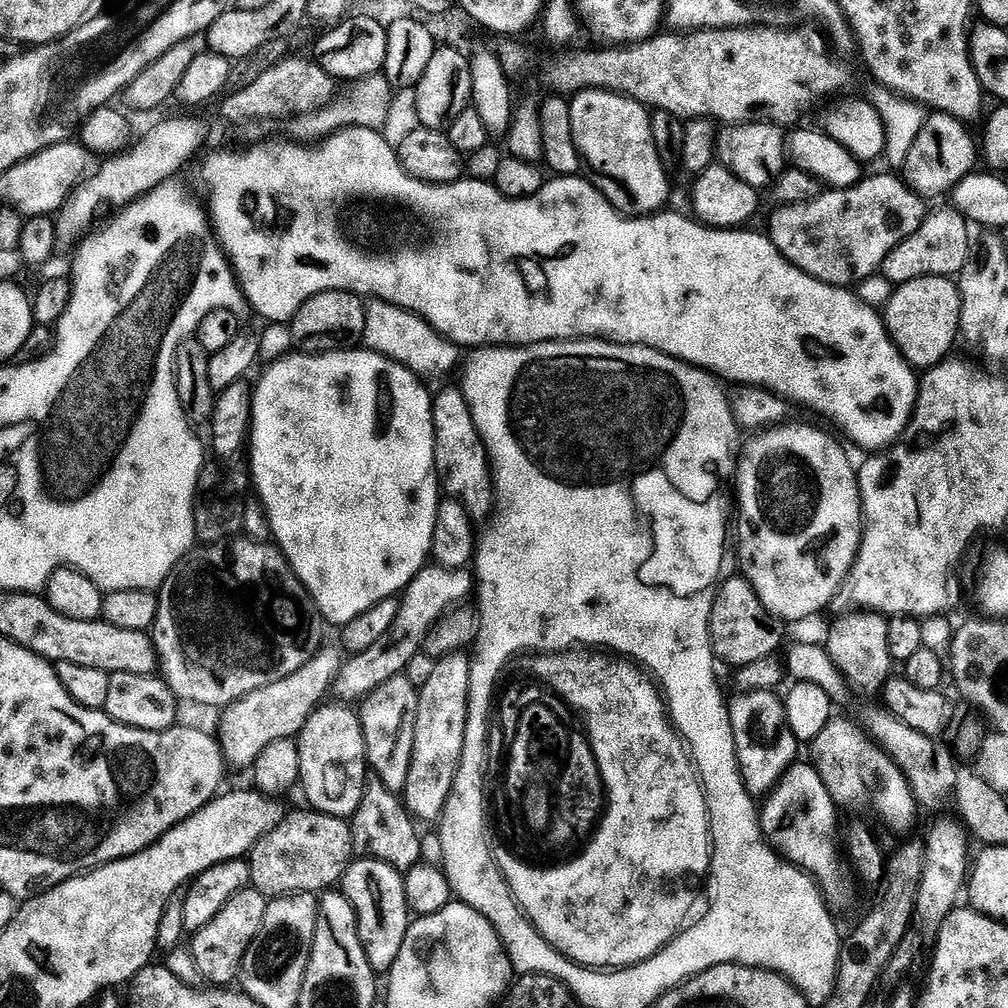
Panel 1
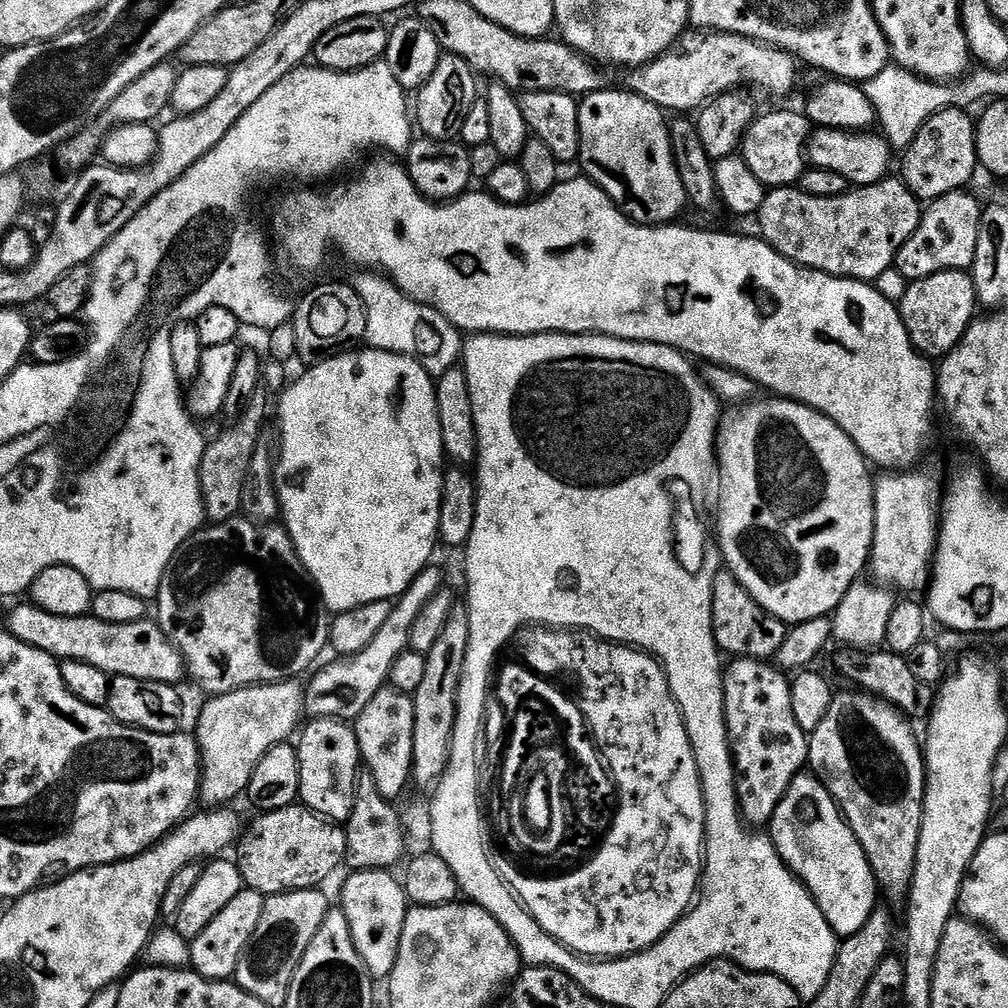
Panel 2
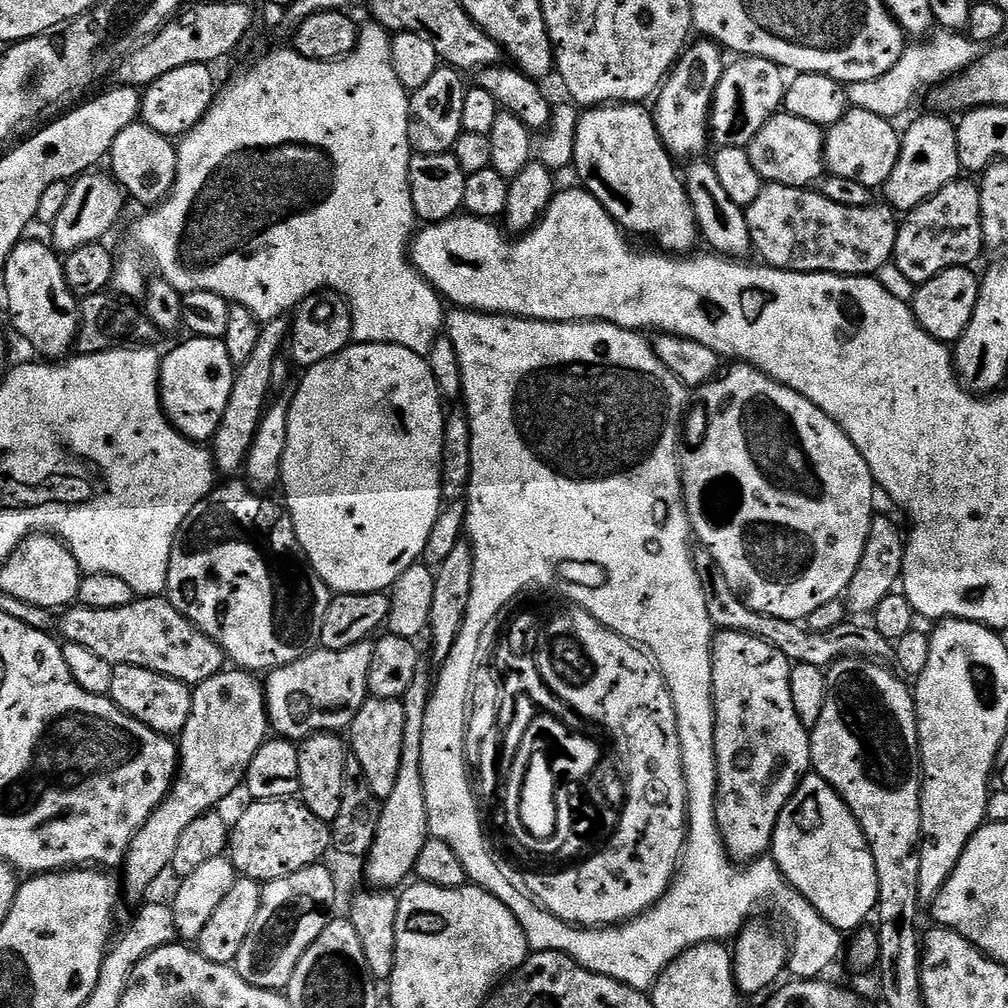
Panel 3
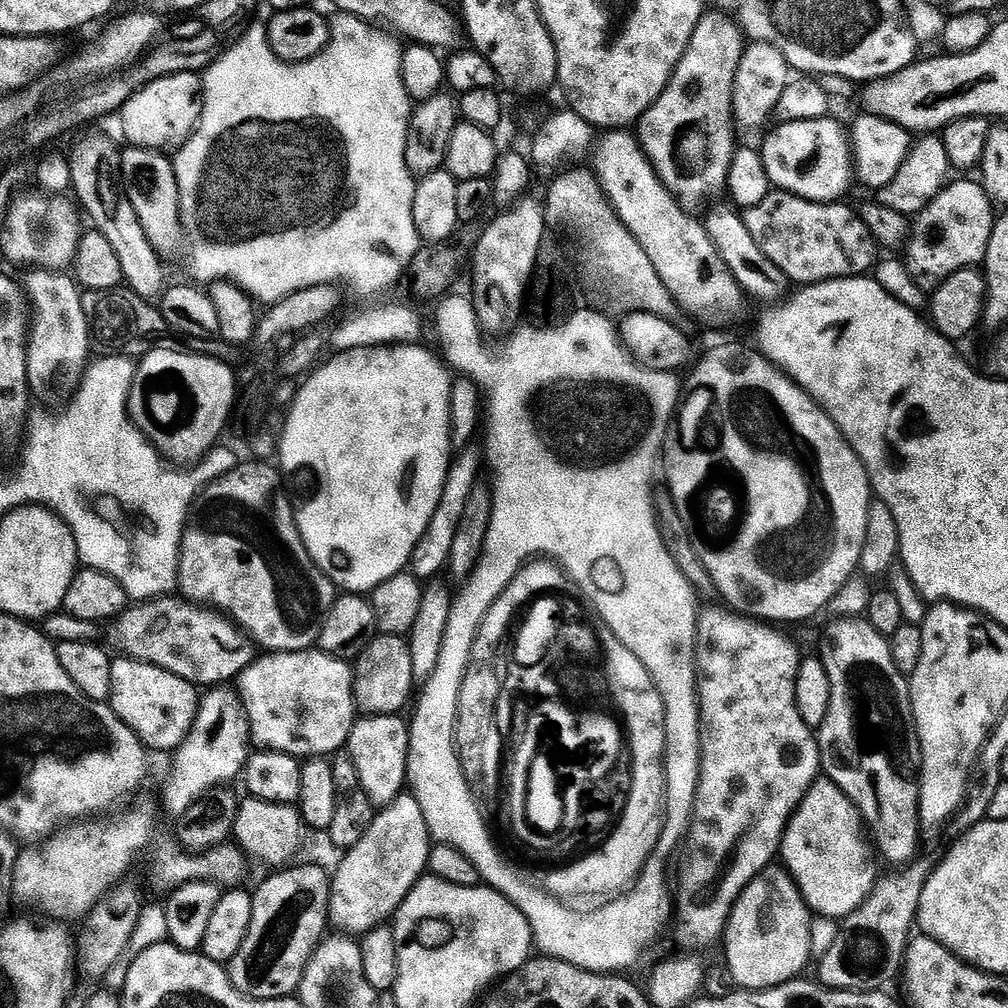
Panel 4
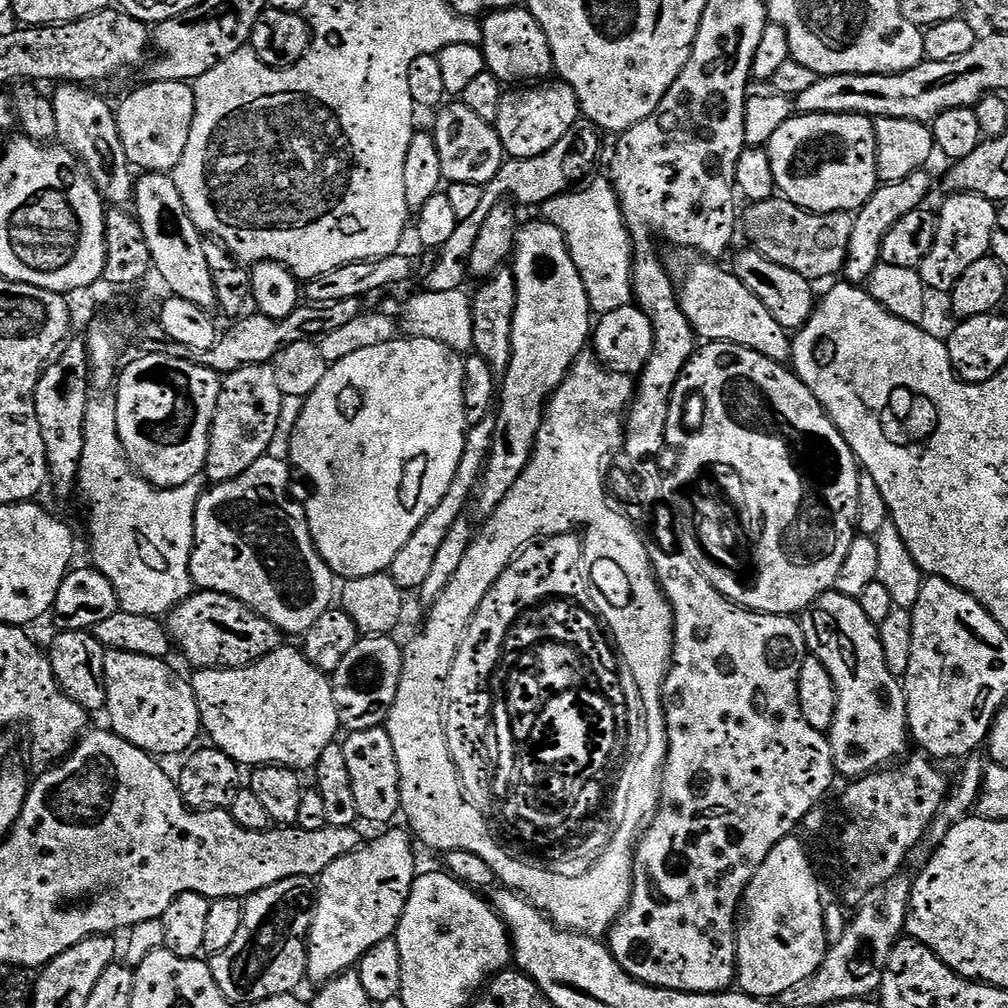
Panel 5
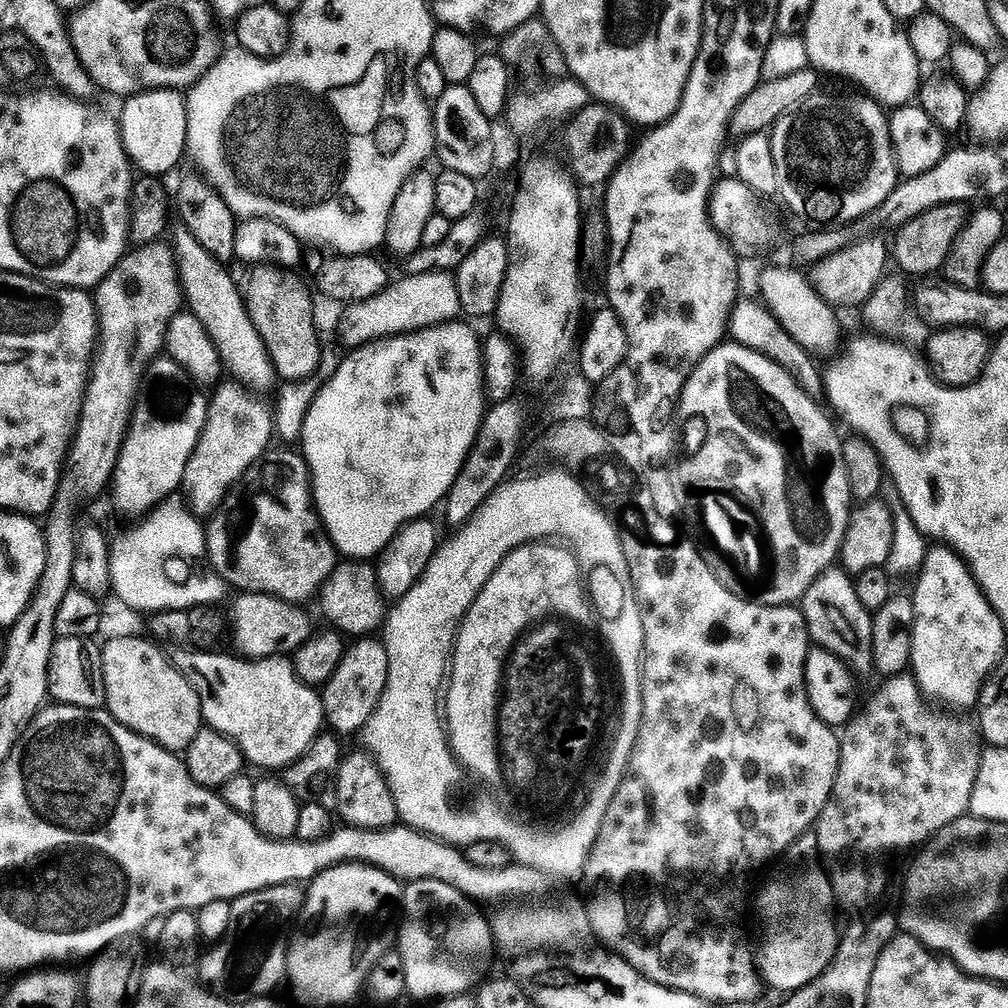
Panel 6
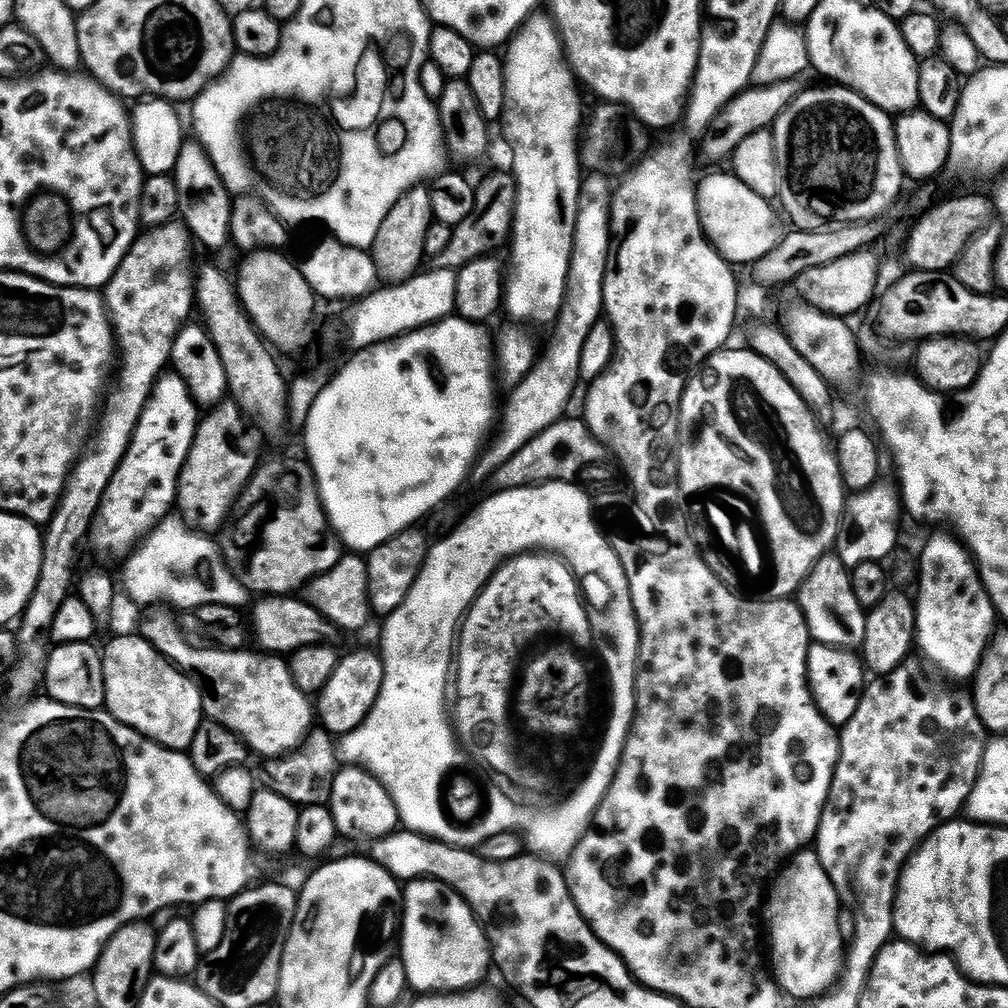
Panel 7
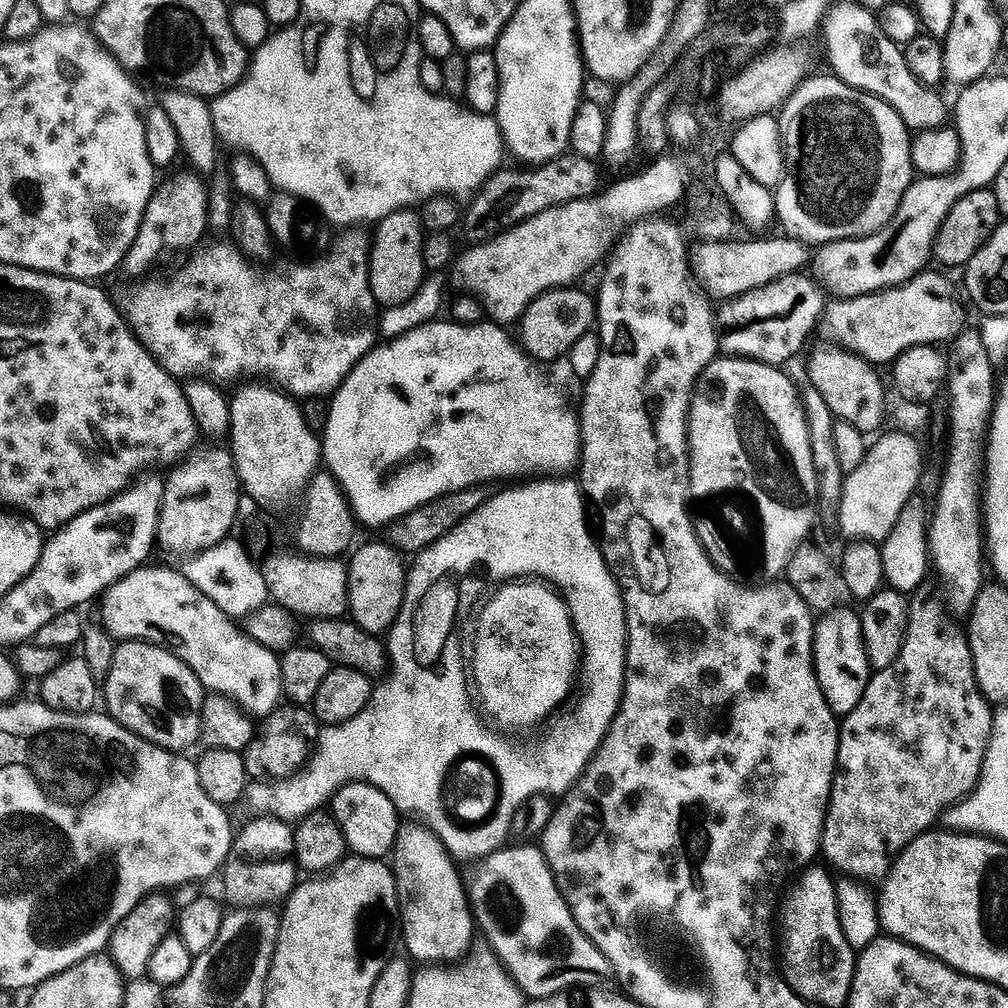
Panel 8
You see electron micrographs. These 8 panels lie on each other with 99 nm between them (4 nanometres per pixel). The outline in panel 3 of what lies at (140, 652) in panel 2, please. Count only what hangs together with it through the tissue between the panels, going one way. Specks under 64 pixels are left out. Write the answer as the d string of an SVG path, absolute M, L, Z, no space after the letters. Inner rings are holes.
M163 595L137 598L114 610L76 606L62 620L62 630L74 644L92 648L98 658L117 664L133 664L151 672L161 672L183 684L195 686L221 671L226 655L204 632L188 620Z

